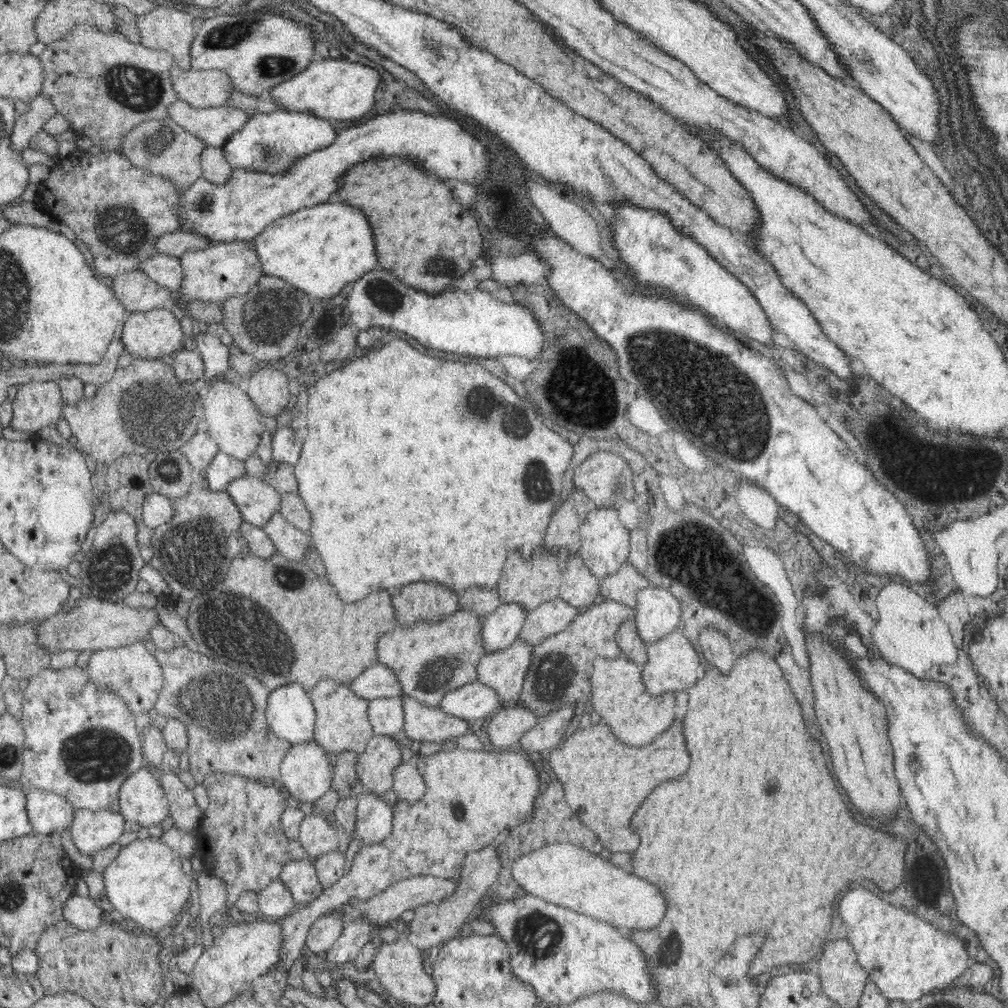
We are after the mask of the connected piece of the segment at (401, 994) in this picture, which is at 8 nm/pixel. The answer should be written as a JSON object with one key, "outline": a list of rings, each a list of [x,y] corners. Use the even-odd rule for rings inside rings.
{"outline":[[[401,939],[395,943],[380,943],[377,946],[375,959],[371,963],[376,971],[378,984],[400,1002],[416,1006],[428,1006],[434,1002],[434,979],[425,973],[422,965],[423,956],[418,947],[409,940]]]}

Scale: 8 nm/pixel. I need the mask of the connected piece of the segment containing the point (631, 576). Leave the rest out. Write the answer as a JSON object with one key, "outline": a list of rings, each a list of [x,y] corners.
{"outline":[[[626,562],[618,571],[600,580],[600,594],[605,600],[620,601],[630,607],[636,606],[635,594],[638,590],[650,586],[644,574]]]}

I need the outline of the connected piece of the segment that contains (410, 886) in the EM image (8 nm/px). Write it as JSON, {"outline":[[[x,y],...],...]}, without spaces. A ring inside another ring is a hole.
{"outline":[[[418,875],[408,877],[395,883],[392,883],[384,892],[374,895],[368,900],[360,900],[356,904],[342,904],[340,907],[334,908],[330,913],[340,913],[344,922],[357,919],[364,915],[374,926],[382,925],[397,919],[402,912],[406,910],[418,910],[423,904],[438,903],[448,896],[452,896],[458,888],[457,879],[441,879],[438,877],[429,877],[426,875]]]}

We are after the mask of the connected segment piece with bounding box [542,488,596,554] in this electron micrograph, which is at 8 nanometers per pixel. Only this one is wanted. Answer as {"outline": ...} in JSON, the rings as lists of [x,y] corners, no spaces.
{"outline":[[[574,488],[566,499],[560,504],[560,508],[553,512],[550,524],[543,538],[543,548],[546,551],[562,551],[567,548],[569,554],[579,550],[580,524],[586,512],[595,509],[596,505],[586,497],[582,489]]]}

